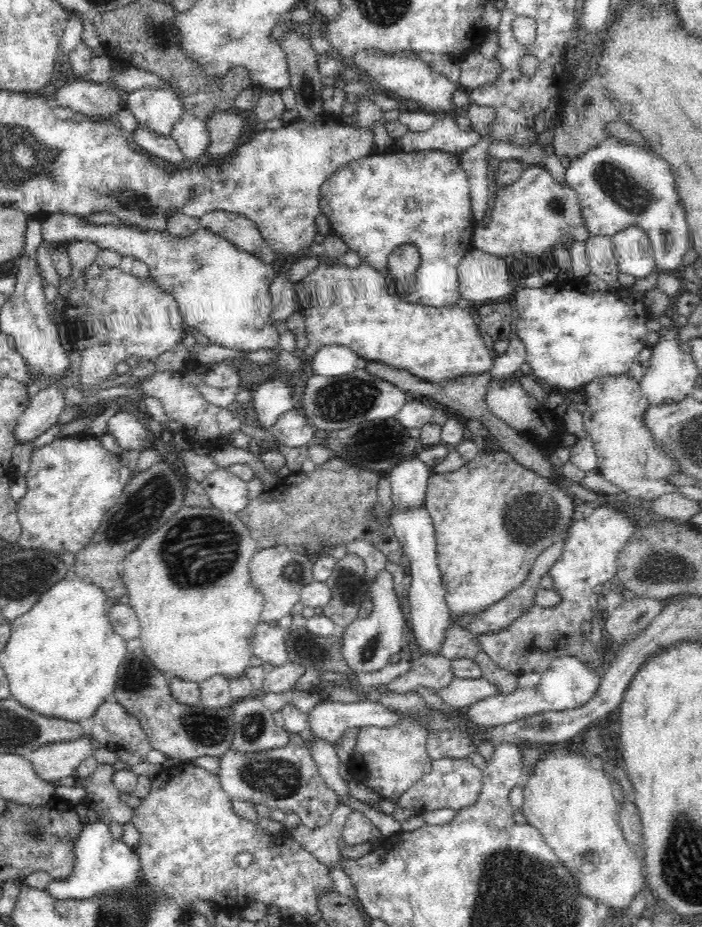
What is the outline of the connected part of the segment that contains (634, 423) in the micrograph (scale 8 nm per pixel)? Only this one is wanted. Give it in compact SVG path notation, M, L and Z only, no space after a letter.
M628 374L619 377L600 377L584 386L587 404L583 414L584 427L598 455L597 472L608 482L626 490L631 499L657 500L674 493L674 486L664 478L676 474L676 460L668 456L652 439L646 427L645 410L650 406L643 396L639 381Z

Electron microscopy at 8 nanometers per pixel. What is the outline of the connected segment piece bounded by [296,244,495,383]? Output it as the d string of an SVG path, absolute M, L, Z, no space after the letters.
M400 244L390 253L387 265L392 282L386 280L376 267L366 263L360 266L348 267L342 264L320 264L297 284L298 310L306 323L308 345L303 350L304 355L310 356L328 344L339 344L351 349L366 363L376 362L390 365L394 369L408 371L410 375L423 380L425 383L455 382L458 378L468 376L488 375L493 366L494 354L486 346L479 334L476 316L460 306L430 307L420 303L410 303L396 296L397 291L408 291L413 282L413 274L420 264L419 251L413 244Z

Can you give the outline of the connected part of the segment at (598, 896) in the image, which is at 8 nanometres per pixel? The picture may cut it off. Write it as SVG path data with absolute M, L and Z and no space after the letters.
M550 753L538 762L524 786L524 805L520 809L526 822L542 833L547 846L555 853L571 876L578 878L578 890L609 908L629 908L633 896L646 886L641 857L626 844L620 826L619 808L612 794L612 782L604 771L592 768L590 759L580 753Z

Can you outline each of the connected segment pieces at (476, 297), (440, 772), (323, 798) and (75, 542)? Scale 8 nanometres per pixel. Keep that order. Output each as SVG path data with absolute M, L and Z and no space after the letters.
M476 248L468 250L458 264L460 295L473 306L511 300L516 288L506 263L506 259Z
M467 758L463 759L438 759L433 761L432 769L418 783L406 790L398 798L397 808L407 808L414 815L423 815L428 810L450 808L454 811L474 806L482 789L483 769L474 766Z
M290 743L281 749L270 749L256 754L231 752L231 746L221 757L215 757L220 770L215 774L222 789L234 801L246 801L280 810L286 815L296 813L301 823L310 829L320 829L339 806L338 795L327 787L320 776L317 762L306 746Z
M86 434L73 437L56 437L52 442L35 449L31 456L28 472L25 474L27 491L23 498L17 502L18 518L21 524L21 536L18 537L17 546L24 550L38 549L62 555L62 552L75 554L82 550L92 535L98 531L104 515L120 498L131 474L120 455L108 451L100 438Z

